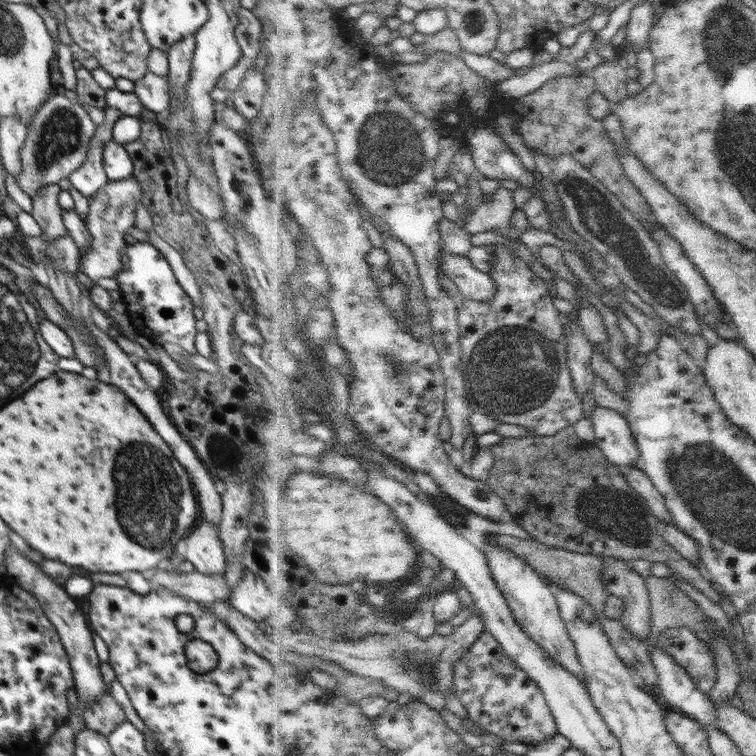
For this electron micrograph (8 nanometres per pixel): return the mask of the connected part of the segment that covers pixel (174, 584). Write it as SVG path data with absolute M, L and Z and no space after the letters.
M196 570L176 575L174 572L156 572L149 580L152 591L158 587L166 587L168 590L182 595L199 603L229 602L231 588L226 583L224 575L202 574Z

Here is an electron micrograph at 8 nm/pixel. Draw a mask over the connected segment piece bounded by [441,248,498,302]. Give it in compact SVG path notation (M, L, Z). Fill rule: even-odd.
M444 248L441 254L441 272L459 287L464 298L491 301L498 292L498 285L489 272L478 270L469 255L450 252Z

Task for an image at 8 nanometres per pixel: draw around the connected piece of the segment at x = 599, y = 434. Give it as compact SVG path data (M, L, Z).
M597 405L592 413L597 444L622 469L642 465L642 449L633 433L629 418L614 408Z

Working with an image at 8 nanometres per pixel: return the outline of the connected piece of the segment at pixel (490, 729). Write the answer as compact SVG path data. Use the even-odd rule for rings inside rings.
M486 632L457 664L455 686L469 716L488 733L495 733L506 741L542 744L547 738L561 733L543 688L508 656L503 645L490 632Z

